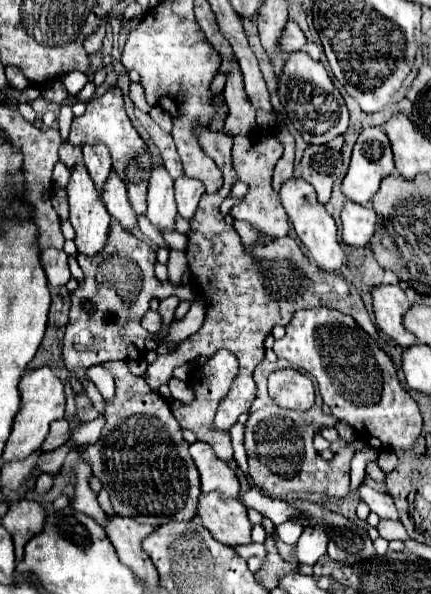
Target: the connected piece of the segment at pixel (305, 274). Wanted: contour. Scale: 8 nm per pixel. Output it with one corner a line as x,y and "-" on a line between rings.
193,124
193,132
201,148
205,148
205,152
213,158
213,162
217,164
217,168
221,168
225,176
225,182
219,188
219,192
201,196
197,212
191,220
191,236
189,236
189,246
185,250
191,278
193,278
193,288
201,296
209,296
207,316
199,332
195,332
185,342
181,342
177,350
159,354
157,360
147,366
147,372
143,378
149,384
149,388
159,390
159,386
169,382
175,366
181,366
199,356
209,358
213,356
213,352
221,348
233,352
239,360
239,374
233,382
231,392
219,404
217,416
213,420
215,430
229,432
231,426
237,422
239,414
249,412
255,400
253,370
265,358
265,346
263,346
265,338
271,334
273,326
287,326
297,310
313,308
313,306
335,308
343,314
353,316
355,322
381,346
381,350
389,352
389,348
379,338
379,332
375,324
371,322
357,288
351,282
347,282
343,276
321,272
313,262
309,262
301,254
297,242
291,236
285,236
279,240
261,236
253,248
253,254
251,256
245,254
239,234
219,214
221,202
227,198
231,186
237,182
233,166
231,166
233,138
225,136
223,132
211,132
207,128
201,128
199,124

